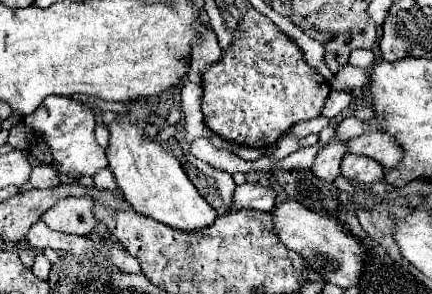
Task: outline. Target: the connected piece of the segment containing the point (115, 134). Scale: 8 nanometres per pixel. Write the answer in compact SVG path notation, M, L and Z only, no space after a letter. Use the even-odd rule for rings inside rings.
M134 99L124 105L128 107L128 111L120 113L114 119L114 123L108 125L110 141L106 147L106 157L108 167L114 173L116 183L122 189L126 201L134 207L136 213L182 231L196 231L212 225L218 215L202 199L198 189L190 183L180 161L160 143L144 139L144 127L150 125L148 121L152 113L150 105L144 103L142 99Z

